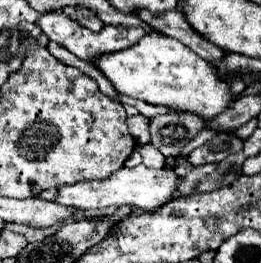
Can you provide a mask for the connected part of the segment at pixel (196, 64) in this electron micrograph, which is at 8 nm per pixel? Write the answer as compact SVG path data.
M160 33L144 35L134 47L98 55L92 59L92 65L120 95L142 99L152 105L172 105L180 111L196 113L202 119L212 119L212 115L220 115L220 111L232 105L232 93L216 79L216 75L212 75L212 65L194 51L188 51L180 41Z

